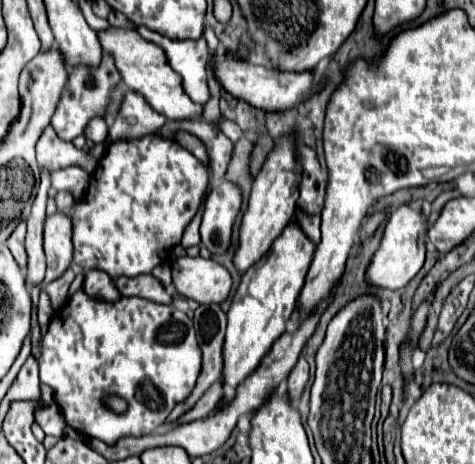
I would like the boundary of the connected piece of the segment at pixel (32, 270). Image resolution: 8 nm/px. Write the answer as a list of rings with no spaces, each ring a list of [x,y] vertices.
[[[49,172],[43,174],[37,198],[31,208],[31,216],[27,218],[27,238],[25,238],[25,252],[27,252],[27,268],[25,268],[25,284],[27,288],[39,286],[45,276],[45,254],[41,246],[41,226],[45,222],[45,204],[47,204],[47,190],[49,190]]]

